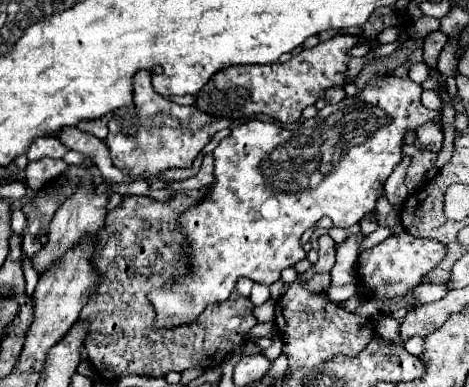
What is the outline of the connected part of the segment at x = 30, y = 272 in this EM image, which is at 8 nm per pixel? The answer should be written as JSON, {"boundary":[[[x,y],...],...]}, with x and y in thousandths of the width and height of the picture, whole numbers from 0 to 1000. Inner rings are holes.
{"boundary":[[[47,654],[47,700],[51,700],[51,721],[55,721],[55,762],[68,773],[77,731],[81,731],[81,705],[68,685],[68,674]]]}

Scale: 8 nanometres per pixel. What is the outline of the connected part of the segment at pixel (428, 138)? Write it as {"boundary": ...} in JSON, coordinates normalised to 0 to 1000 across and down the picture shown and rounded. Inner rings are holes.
{"boundary":[[[900,323],[891,339],[887,339],[887,359],[891,370],[921,390],[921,395],[934,395],[942,385],[942,333],[934,323]]]}

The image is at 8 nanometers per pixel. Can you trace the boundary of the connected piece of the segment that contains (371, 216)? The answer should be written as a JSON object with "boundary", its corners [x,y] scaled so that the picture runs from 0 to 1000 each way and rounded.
{"boundary":[[[800,545],[780,553],[768,571],[768,602],[776,602],[776,607],[789,607],[802,587],[806,587],[806,571],[802,571]]]}

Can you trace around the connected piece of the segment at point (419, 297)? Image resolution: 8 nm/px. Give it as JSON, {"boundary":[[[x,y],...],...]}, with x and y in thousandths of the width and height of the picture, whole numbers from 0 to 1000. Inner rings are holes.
{"boundary":[[[904,731],[891,736],[883,752],[883,767],[891,783],[921,783],[930,773],[942,773],[955,757],[951,736],[921,736],[921,731]]]}

